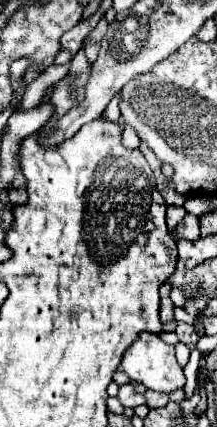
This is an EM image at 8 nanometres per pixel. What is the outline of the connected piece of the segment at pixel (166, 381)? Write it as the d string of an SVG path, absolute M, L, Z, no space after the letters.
M141 332L139 338L127 348L127 352L123 356L123 362L121 362L121 368L131 378L133 384L141 382L149 390L155 390L155 392L169 394L169 392L175 392L175 390L185 386L185 374L183 374L183 368L175 360L175 348L165 344L159 334Z

